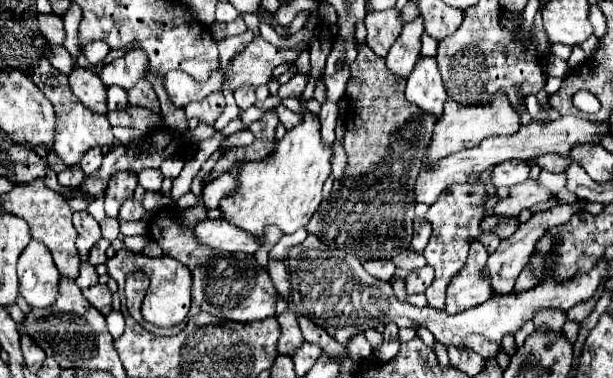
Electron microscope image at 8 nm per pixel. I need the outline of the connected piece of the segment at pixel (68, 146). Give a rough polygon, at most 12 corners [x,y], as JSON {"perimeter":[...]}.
{"perimeter":[[46,58],[32,82],[56,110],[54,152],[78,166],[114,142],[106,116],[78,102]]}

